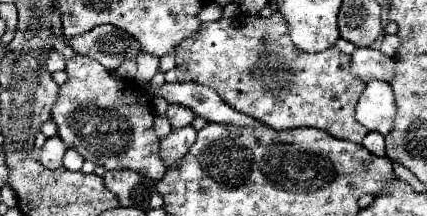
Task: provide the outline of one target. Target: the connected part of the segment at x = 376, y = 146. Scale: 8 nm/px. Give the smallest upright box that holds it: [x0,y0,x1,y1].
[361,132,385,156]

